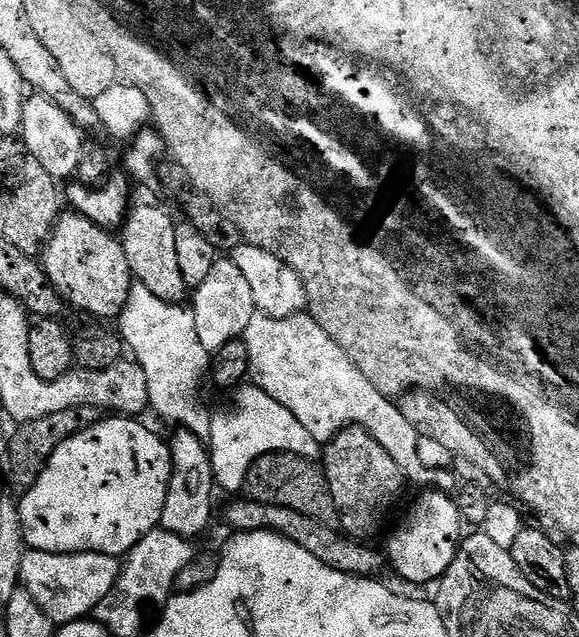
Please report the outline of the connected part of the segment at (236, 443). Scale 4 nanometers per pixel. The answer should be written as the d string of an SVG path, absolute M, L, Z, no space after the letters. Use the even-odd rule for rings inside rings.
M244 384L234 391L235 403L228 410L223 410L214 415L212 420L212 434L209 441L211 463L215 473L215 485L220 491L228 490L231 496L242 491L247 473L252 464L266 454L299 454L302 458L318 459L321 454L321 444L309 436L309 432L301 424L297 424L297 416L289 412L289 408L281 408L269 392L254 384Z

